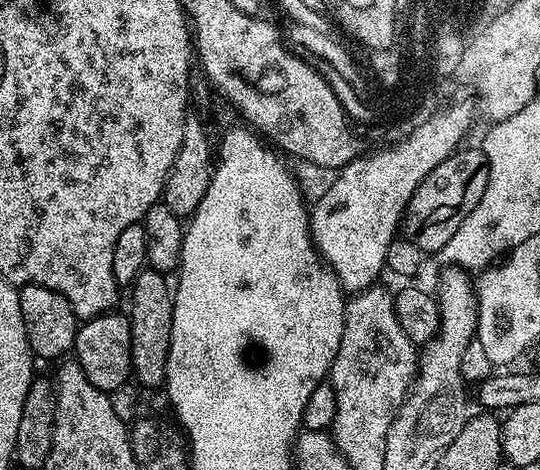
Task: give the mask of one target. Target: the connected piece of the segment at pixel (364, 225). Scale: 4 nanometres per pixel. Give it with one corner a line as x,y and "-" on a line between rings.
456,102
453,106
430,115
421,126
413,125
410,132
401,137
405,137
401,142
396,142
393,146
384,146
373,154
361,153
350,164
341,166
333,177
337,178
325,188
324,195
316,203
311,203
308,228
312,236
312,244
320,253
320,257
336,273
336,278
345,292
364,290
379,279
376,277
380,273
382,275
385,273
386,248
390,248
390,244
398,236
404,210
410,204
410,196
414,196
418,184
422,184
422,180
430,176
430,172
434,172
434,168
438,168
442,160
456,153
463,143
460,141
467,136
471,126
471,108
464,102

